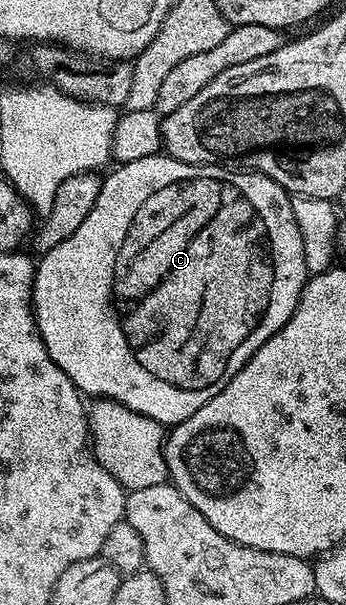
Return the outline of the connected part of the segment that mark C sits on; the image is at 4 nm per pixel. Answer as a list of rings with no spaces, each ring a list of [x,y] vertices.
[[[165,153],[140,157],[140,161],[128,161],[115,168],[110,176],[102,179],[102,188],[92,205],[92,213],[84,217],[80,229],[76,229],[68,241],[60,241],[60,245],[37,260],[34,269],[34,320],[48,349],[48,357],[52,357],[54,364],[68,373],[83,396],[92,395],[95,400],[110,399],[163,425],[182,423],[192,417],[200,405],[216,397],[216,393],[220,393],[220,389],[224,389],[224,385],[240,373],[256,349],[260,349],[268,337],[275,335],[290,320],[308,278],[304,241],[293,216],[291,196],[279,183],[256,171],[231,169],[226,165],[182,163]]]

